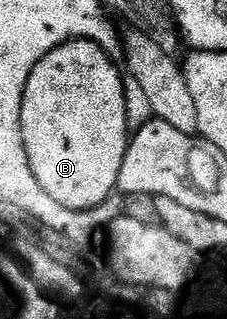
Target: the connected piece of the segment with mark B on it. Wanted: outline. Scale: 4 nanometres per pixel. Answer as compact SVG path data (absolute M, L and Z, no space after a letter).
M70 40L67 44L61 44L56 50L52 50L49 54L41 60L37 66L34 67L34 70L30 77L28 78L28 86L24 92L23 98L23 108L22 108L22 128L23 128L23 138L24 144L26 146L27 154L28 154L28 162L32 166L32 170L34 171L34 177L40 182L40 186L46 191L48 194L52 194L52 198L56 198L56 202L60 202L60 206L64 206L65 208L71 208L73 212L86 212L90 208L101 208L103 205L107 203L106 200L110 195L115 195L117 186L118 186L118 175L122 172L122 163L124 162L124 158L126 157L126 145L128 143L128 131L126 132L126 112L128 113L128 88L124 83L122 85L122 76L123 73L120 71L118 73L118 68L114 65L115 61L103 50L101 46L95 40Z

